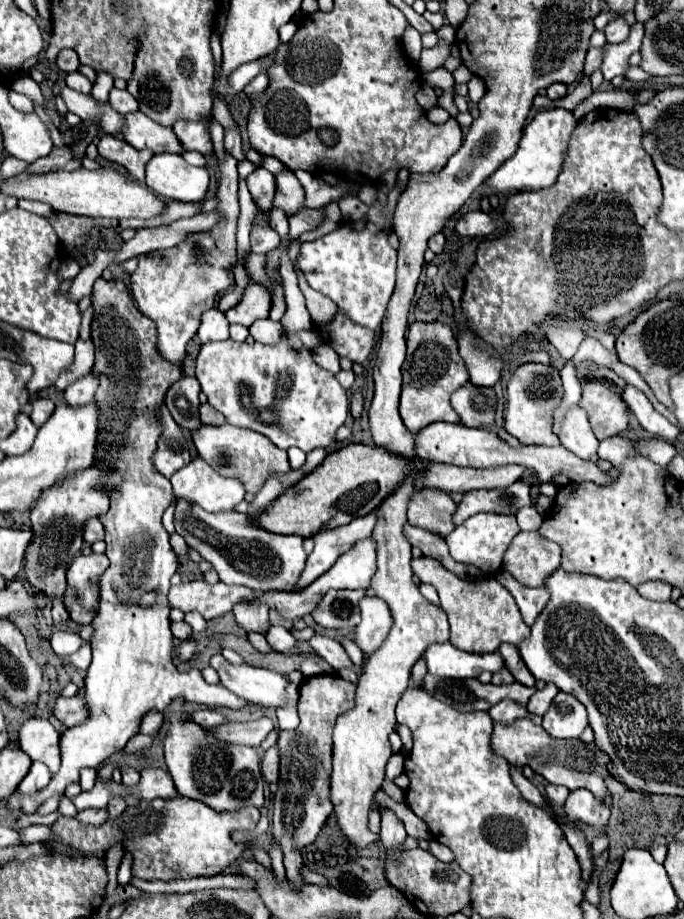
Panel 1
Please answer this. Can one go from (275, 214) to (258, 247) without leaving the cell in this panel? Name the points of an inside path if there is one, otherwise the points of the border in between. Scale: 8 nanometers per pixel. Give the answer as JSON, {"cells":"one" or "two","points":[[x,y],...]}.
{"cells":"two","points":[[267,223],[274,230],[276,230],[276,232],[278,232],[282,242]]}

